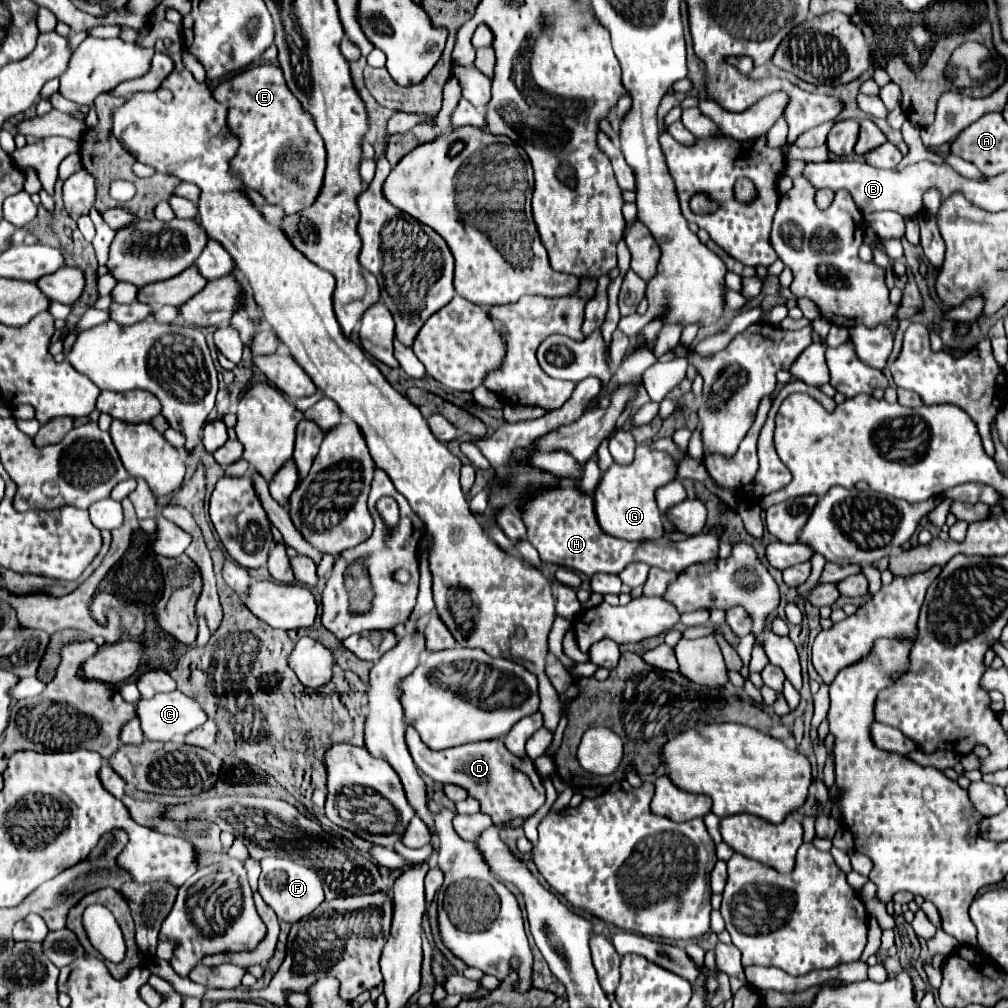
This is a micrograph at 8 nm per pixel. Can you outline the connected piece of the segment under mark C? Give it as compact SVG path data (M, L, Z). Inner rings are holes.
M181 691L159 693L153 699L141 699L137 703L137 717L141 721L145 737L151 741L183 741L189 731L201 727L207 721L207 713L203 711L203 707L193 697L187 697Z

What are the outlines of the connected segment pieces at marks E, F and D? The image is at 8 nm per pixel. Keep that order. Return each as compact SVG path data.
M257 65L257 67L249 67L241 73L235 73L233 77L223 79L213 89L213 97L219 103L225 103L229 107L227 125L241 139L241 147L239 147L235 159L231 161L231 169L243 177L245 185L249 189L255 189L261 195L265 195L265 199L271 205L283 207L287 215L299 213L307 205L313 205L315 197L319 195L319 189L323 185L327 153L325 153L323 139L315 129L313 117L307 111L303 111L299 99L287 87L279 65Z
M267 857L267 859L261 859L261 869L263 871L259 877L257 891L263 897L263 901L275 909L275 913L279 915L281 921L297 923L299 919L307 917L315 907L319 907L319 903L323 901L323 885L321 885L317 873L311 871L309 867L297 865L287 859Z
M409 725L405 741L417 769L421 769L437 783L455 783L465 787L471 797L481 801L481 811L491 815L495 825L515 817L531 817L545 803L545 787L539 773L533 767L533 761L521 761L515 755L511 755L501 739L467 743L445 751L433 751L421 741L419 733Z

